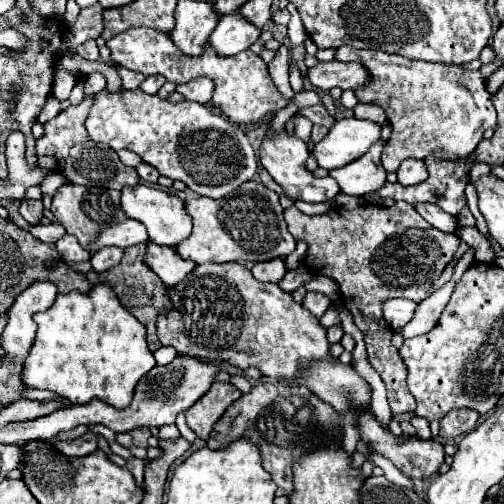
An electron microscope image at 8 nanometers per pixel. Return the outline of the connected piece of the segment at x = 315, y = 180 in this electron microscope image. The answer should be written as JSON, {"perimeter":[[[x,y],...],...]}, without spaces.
{"perimeter":[[[279,133],[275,137],[265,137],[261,143],[261,149],[259,149],[261,165],[267,169],[267,173],[273,177],[273,181],[283,189],[283,193],[289,199],[305,201],[305,203],[321,203],[321,201],[333,199],[339,193],[337,181],[333,181],[333,177],[315,177],[305,167],[307,157],[309,157],[307,145],[299,137],[287,135],[287,133]]]}

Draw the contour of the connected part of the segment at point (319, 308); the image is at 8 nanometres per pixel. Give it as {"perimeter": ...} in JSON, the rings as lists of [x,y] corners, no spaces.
{"perimeter":[[[309,291],[303,299],[303,307],[307,307],[315,317],[321,317],[329,309],[329,305],[331,305],[331,301],[321,293],[311,293]]]}

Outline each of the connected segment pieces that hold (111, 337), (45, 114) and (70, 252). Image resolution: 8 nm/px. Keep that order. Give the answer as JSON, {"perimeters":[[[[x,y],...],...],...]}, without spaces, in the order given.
{"perimeters":[[[[107,283],[95,285],[87,295],[83,293],[69,293],[69,295],[57,295],[55,303],[43,311],[35,313],[35,323],[39,325],[35,343],[25,359],[23,369],[23,381],[27,387],[33,389],[49,389],[63,397],[67,397],[71,403],[89,403],[93,399],[101,399],[113,407],[123,409],[133,401],[133,389],[137,381],[155,367],[155,357],[147,347],[145,339],[145,325],[139,323],[129,311],[123,309],[117,295]]],[[[49,95],[49,101],[43,105],[43,111],[39,113],[39,121],[41,123],[47,123],[49,119],[53,119],[53,117],[57,117],[59,115],[59,111],[61,111],[61,103],[59,103],[59,99],[55,97],[55,95]]],[[[73,235],[61,237],[55,245],[57,245],[57,251],[65,263],[83,263],[83,261],[91,259],[91,255],[79,245],[79,241]]]]}

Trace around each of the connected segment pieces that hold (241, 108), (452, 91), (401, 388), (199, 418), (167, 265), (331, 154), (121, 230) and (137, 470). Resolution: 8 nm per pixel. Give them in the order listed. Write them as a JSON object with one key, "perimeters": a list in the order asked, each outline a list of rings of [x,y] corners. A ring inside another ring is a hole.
{"perimeters":[[[[137,27],[129,29],[125,33],[115,35],[107,41],[107,47],[111,51],[111,59],[115,65],[139,71],[143,75],[163,75],[167,81],[173,83],[185,83],[197,77],[209,77],[215,83],[211,105],[217,113],[225,115],[229,121],[237,125],[255,125],[269,115],[277,113],[279,109],[287,107],[287,99],[277,91],[277,87],[271,81],[271,75],[267,71],[265,61],[255,55],[253,51],[243,51],[233,57],[219,57],[209,45],[201,57],[189,57],[183,55],[171,41],[169,35],[149,29],[149,27]]],[[[341,47],[335,55],[337,61],[363,63],[375,83],[355,91],[361,103],[377,103],[385,109],[393,127],[389,145],[383,149],[381,161],[387,171],[397,171],[403,159],[425,159],[435,153],[437,157],[459,159],[469,155],[483,139],[485,129],[497,127],[497,113],[479,71],[465,71],[459,65],[411,61],[401,55],[389,55],[381,50]]],[[[397,201],[393,207],[363,203],[355,209],[347,209],[347,213],[331,209],[329,213],[315,217],[289,207],[285,211],[285,221],[289,233],[297,241],[307,243],[305,269],[313,277],[331,277],[341,287],[343,303],[363,333],[369,361],[387,387],[391,411],[415,411],[417,401],[407,389],[407,367],[399,351],[391,345],[391,333],[385,333],[381,303],[391,297],[405,297],[411,301],[427,299],[431,295],[429,287],[455,255],[459,237],[455,233],[433,229],[433,225],[429,225],[415,207],[405,201]]],[[[231,383],[211,385],[211,389],[197,401],[197,405],[187,409],[187,425],[197,433],[199,439],[209,439],[209,433],[225,413],[225,407],[229,407],[239,397],[241,391]]],[[[155,243],[147,245],[145,263],[169,287],[183,281],[189,275],[189,271],[193,271],[197,267],[195,261],[183,261],[183,257],[179,253],[175,253],[173,247],[161,247],[161,245],[155,245]]],[[[339,119],[327,137],[313,149],[319,167],[331,171],[359,159],[373,143],[381,139],[381,125],[369,119]]],[[[127,219],[123,223],[107,227],[105,233],[99,233],[97,241],[91,247],[87,247],[87,251],[95,253],[95,251],[99,251],[101,247],[107,247],[107,245],[117,245],[117,247],[125,249],[125,247],[131,247],[131,245],[147,243],[149,241],[147,229],[145,229],[145,225],[139,225],[139,223],[141,221]]],[[[129,459],[129,461],[127,461],[127,469],[129,469],[131,475],[135,477],[135,483],[141,487],[141,485],[143,485],[143,469],[145,469],[143,459]]]]}

